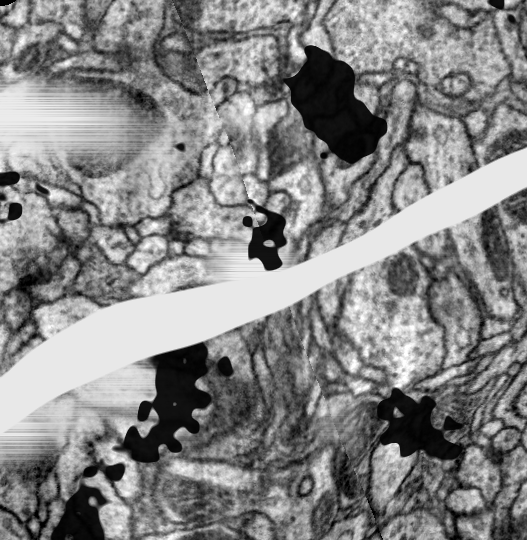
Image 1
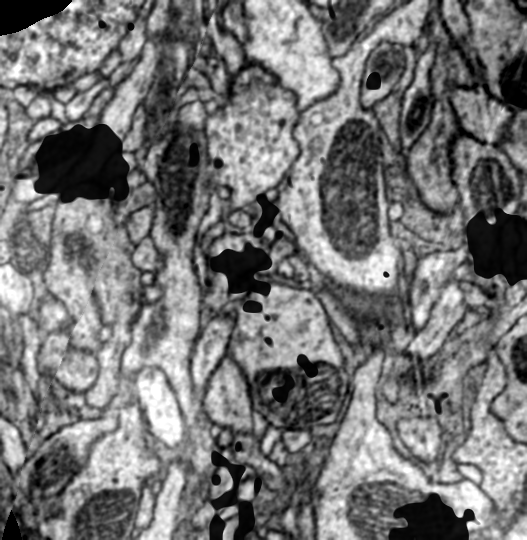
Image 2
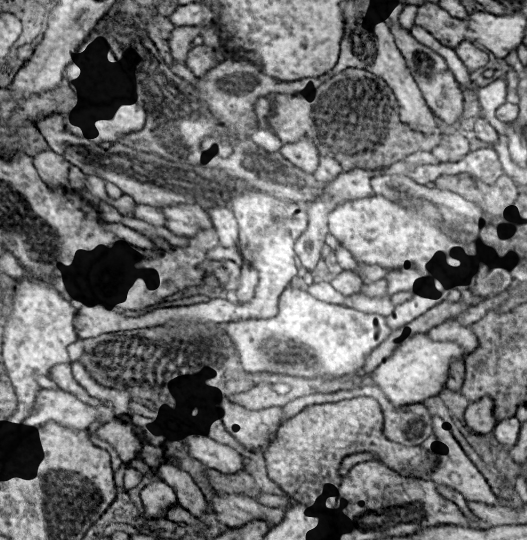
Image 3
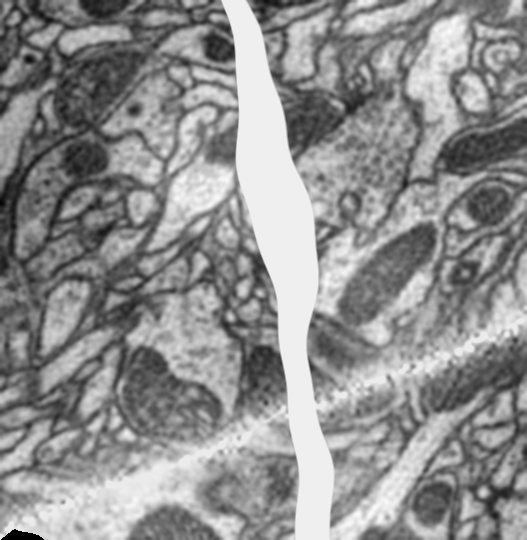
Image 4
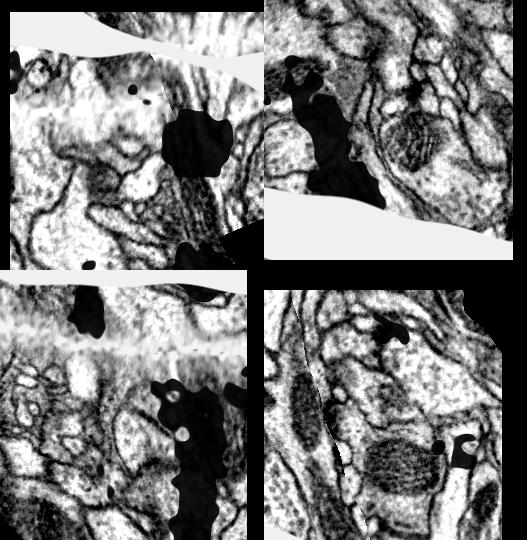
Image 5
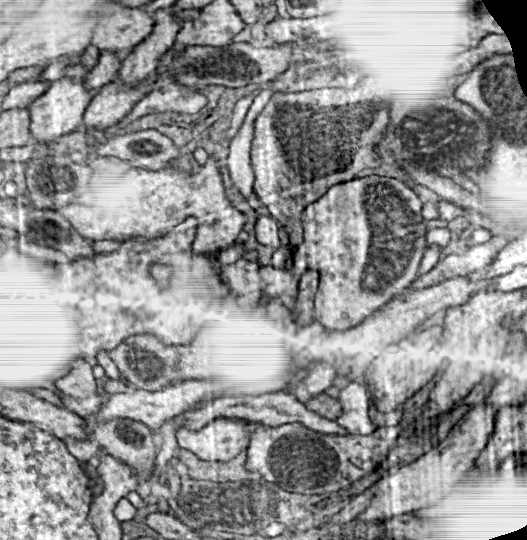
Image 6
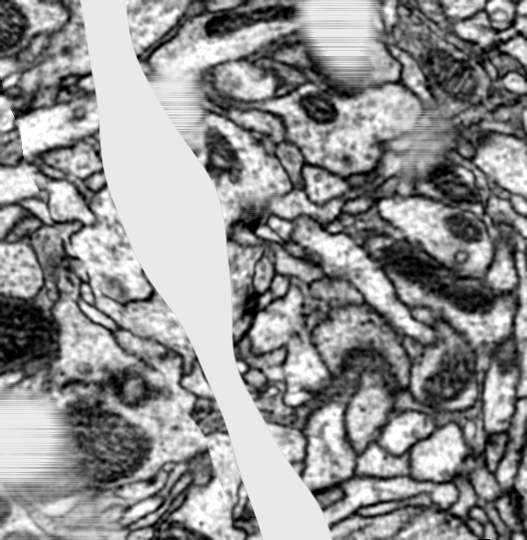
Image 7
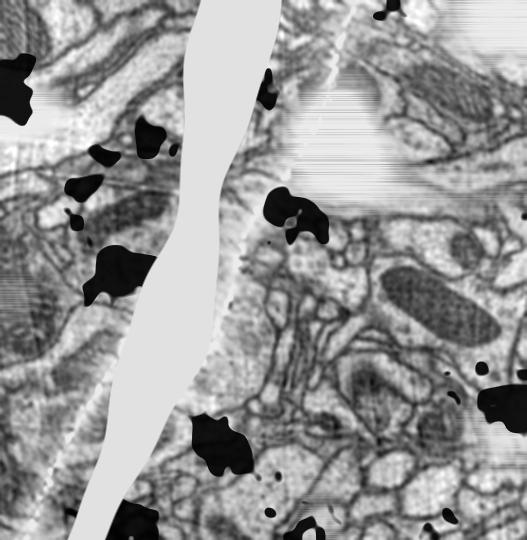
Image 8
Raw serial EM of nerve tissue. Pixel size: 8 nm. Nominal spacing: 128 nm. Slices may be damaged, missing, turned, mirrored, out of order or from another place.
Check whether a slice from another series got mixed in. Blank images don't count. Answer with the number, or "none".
none

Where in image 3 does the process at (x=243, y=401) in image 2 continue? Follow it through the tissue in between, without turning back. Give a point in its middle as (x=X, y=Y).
(x=184, y=221)

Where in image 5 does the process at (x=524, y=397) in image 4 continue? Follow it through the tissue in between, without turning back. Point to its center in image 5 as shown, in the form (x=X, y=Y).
(x=23, y=460)

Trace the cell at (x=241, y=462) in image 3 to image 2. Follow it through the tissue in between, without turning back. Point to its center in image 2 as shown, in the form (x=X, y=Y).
(x=449, y=309)

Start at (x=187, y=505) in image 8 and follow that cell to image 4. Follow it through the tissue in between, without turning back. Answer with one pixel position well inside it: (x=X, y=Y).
(x=494, y=438)

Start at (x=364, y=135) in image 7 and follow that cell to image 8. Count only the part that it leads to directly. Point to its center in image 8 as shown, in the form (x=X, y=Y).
(x=404, y=141)

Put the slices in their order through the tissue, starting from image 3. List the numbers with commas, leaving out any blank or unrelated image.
3, 5, 2, 4, 6, 8, 7, 1

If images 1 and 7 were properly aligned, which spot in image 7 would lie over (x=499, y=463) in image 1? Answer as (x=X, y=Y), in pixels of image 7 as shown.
(x=520, y=35)

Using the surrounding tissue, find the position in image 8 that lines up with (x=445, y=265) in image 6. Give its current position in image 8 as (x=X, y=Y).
(x=52, y=191)

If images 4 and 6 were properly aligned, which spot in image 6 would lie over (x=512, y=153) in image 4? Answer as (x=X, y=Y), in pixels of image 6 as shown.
(x=0, y=194)

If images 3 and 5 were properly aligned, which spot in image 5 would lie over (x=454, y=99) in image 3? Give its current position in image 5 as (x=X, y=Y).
(x=482, y=532)

